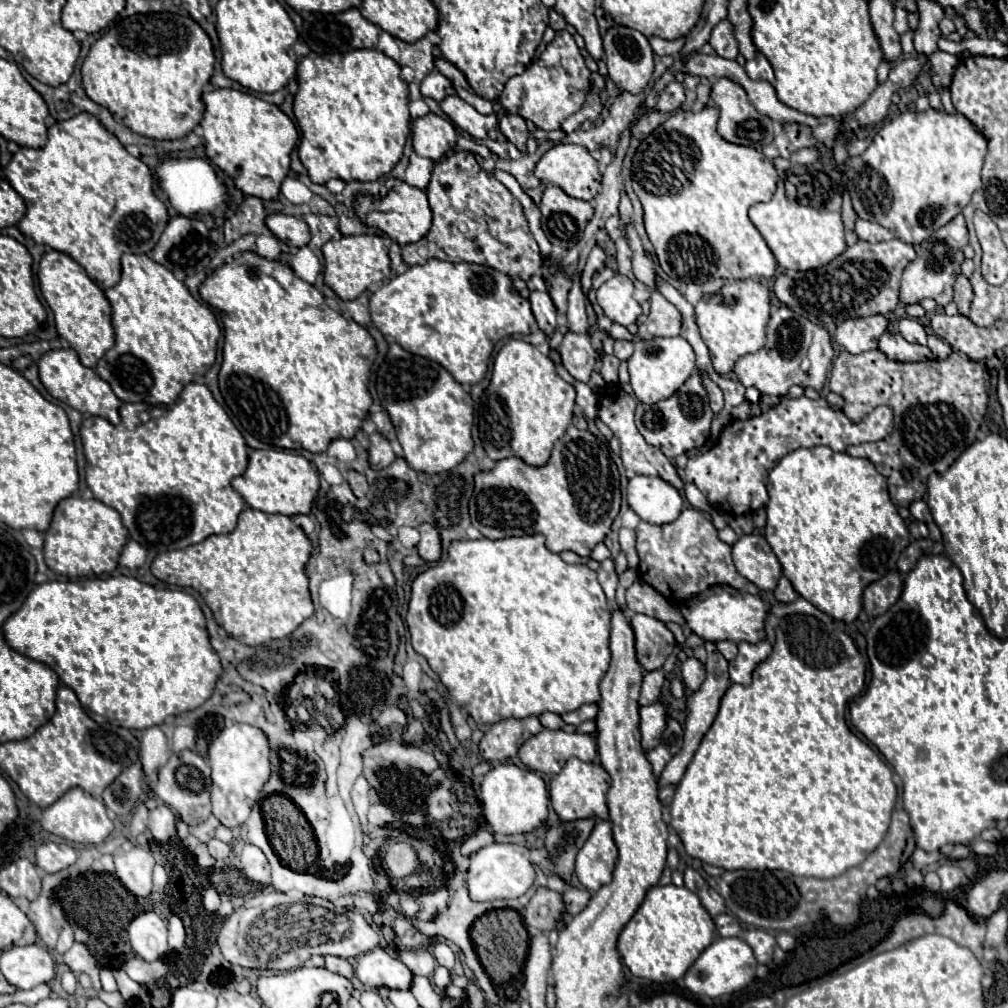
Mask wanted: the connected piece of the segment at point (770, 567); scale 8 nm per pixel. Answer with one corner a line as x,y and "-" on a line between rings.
763,534
741,536
733,544
733,562
737,572
759,590
775,590
781,578
781,564

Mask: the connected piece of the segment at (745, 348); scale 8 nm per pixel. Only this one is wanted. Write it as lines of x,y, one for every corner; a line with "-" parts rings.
759,280
727,282
717,294
705,294
695,306
697,326
707,344
717,374
729,374
739,356
757,352
767,342
767,324
771,310
771,292

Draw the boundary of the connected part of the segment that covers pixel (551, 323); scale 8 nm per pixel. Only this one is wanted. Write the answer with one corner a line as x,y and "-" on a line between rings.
531,292
529,302
531,302
531,308
537,318
539,328
545,334
551,334
557,326
557,308
555,308
551,296
547,292

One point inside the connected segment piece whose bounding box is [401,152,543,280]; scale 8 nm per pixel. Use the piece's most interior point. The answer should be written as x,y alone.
476,219

